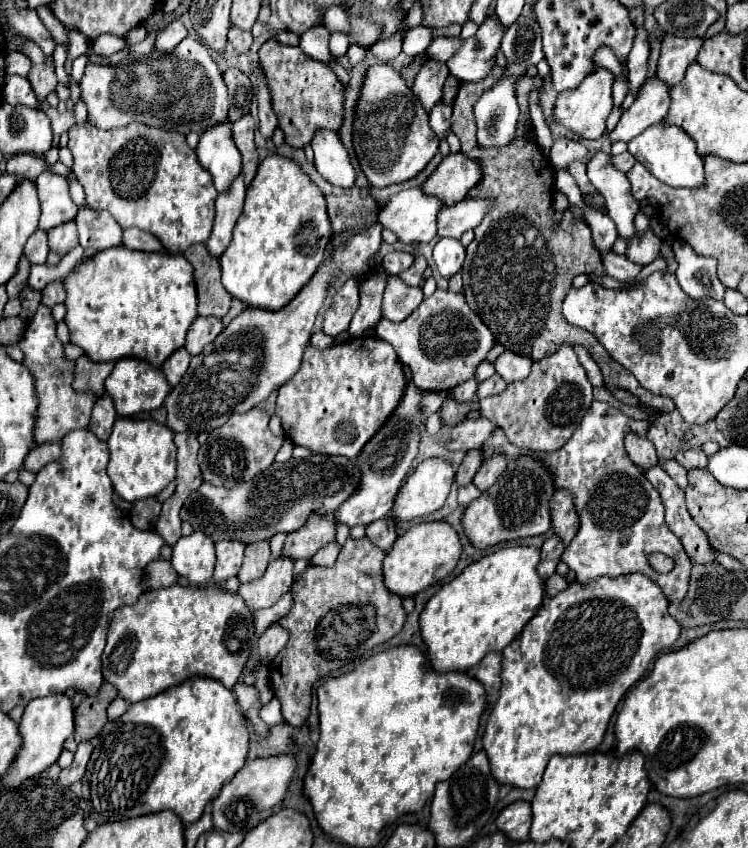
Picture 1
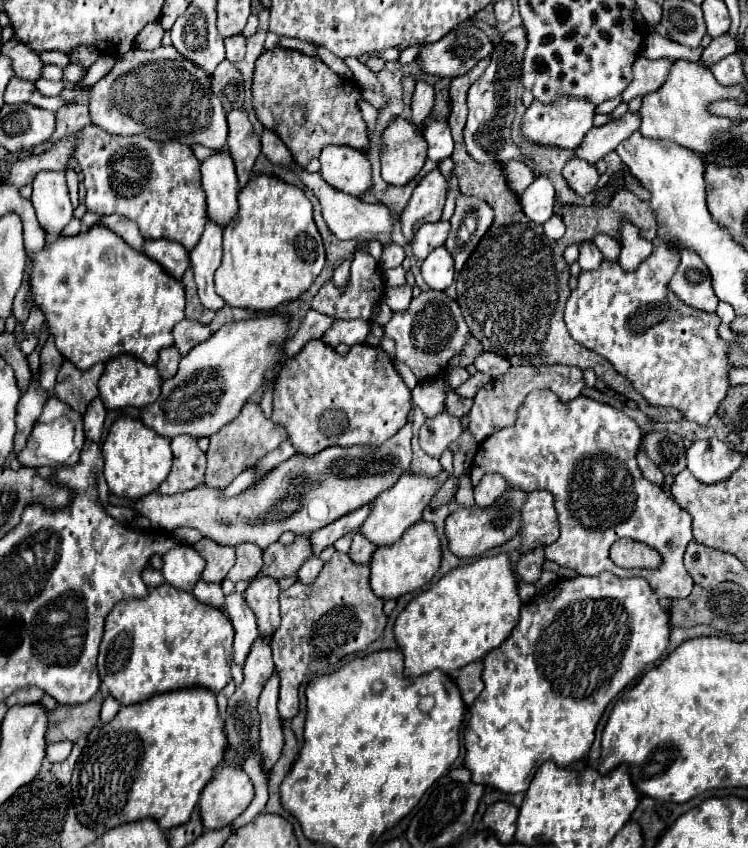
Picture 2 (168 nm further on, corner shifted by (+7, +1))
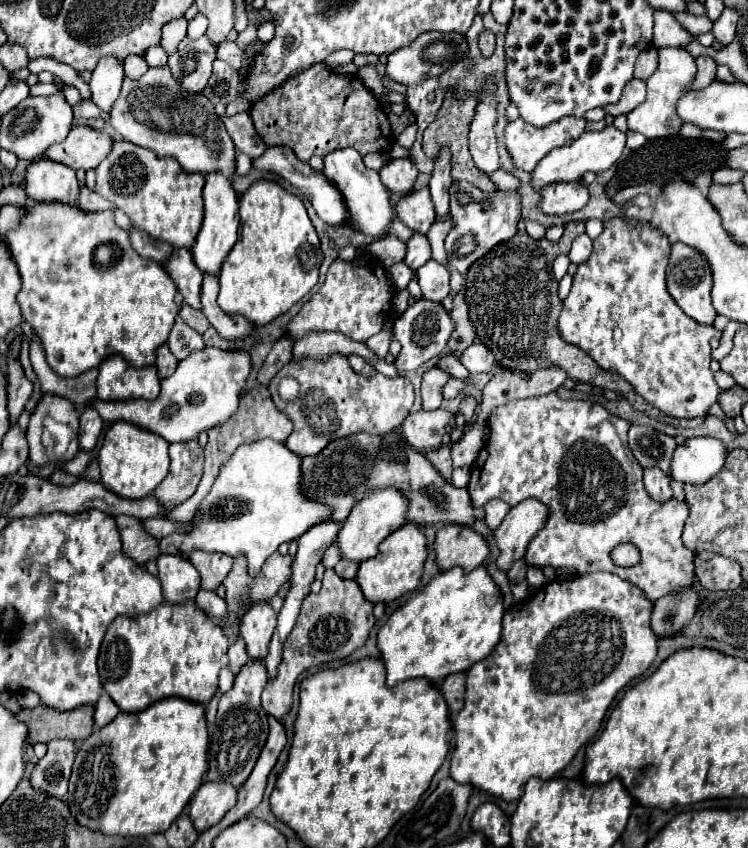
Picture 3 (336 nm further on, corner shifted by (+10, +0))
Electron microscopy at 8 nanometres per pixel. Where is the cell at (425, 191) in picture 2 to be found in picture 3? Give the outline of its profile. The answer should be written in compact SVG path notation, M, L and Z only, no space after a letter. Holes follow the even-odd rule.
M427 187L401 197L395 205L395 211L397 217L417 233L427 233L435 221L435 209Z

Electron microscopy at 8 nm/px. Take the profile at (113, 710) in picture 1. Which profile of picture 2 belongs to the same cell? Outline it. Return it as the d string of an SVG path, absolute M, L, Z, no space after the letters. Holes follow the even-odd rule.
M106 696L104 704L102 704L102 722L112 720L118 714L118 710L120 710L120 704L112 696Z

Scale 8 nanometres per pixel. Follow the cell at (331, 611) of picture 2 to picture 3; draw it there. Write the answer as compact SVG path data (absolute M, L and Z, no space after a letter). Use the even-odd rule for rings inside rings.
M327 569L321 591L317 595L309 593L303 601L297 623L283 645L283 659L277 669L277 677L267 681L263 689L265 713L281 721L291 709L293 685L297 677L309 667L349 657L355 649L359 649L367 641L373 625L375 625L373 603L369 603L363 597L357 581L341 579L333 569Z

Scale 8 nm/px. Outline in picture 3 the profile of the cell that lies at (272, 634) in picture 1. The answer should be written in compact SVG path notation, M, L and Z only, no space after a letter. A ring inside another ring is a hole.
M247 661L241 673L235 677L235 685L231 687L231 691L221 697L215 729L211 731L209 739L207 781L229 781L233 787L241 787L251 775L269 733L267 713L261 709L261 691L265 683L265 665L261 661Z

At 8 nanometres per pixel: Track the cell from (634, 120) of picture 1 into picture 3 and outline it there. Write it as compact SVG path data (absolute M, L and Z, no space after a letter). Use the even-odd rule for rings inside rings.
M605 127L603 131L599 133L591 133L591 131L585 131L579 139L575 139L573 143L569 145L563 145L561 149L553 149L553 153L545 155L539 163L537 163L537 169L533 169L531 173L531 185L533 189L541 191L545 189L547 185L553 185L553 183L561 183L561 181L575 181L575 179L581 179L583 173L587 171L593 171L593 173L601 173L601 171L607 171L619 157L621 157L621 151L625 149L625 133L621 133L617 127Z

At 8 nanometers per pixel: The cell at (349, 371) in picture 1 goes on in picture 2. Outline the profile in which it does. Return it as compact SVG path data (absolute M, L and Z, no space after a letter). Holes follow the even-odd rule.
M310 340L278 372L272 422L280 424L292 446L306 456L328 446L376 446L406 424L410 396L392 358L380 346L356 344L348 354L338 354L322 340Z

